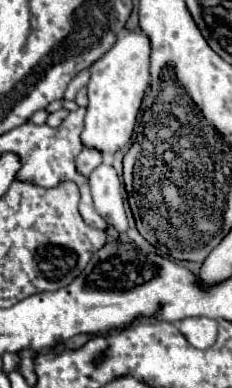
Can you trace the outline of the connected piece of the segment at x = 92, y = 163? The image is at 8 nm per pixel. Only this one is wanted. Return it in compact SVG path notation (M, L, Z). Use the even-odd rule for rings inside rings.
M83 148L81 154L77 156L77 170L85 176L91 174L93 168L97 168L101 164L101 152L99 150L93 150L93 148Z

